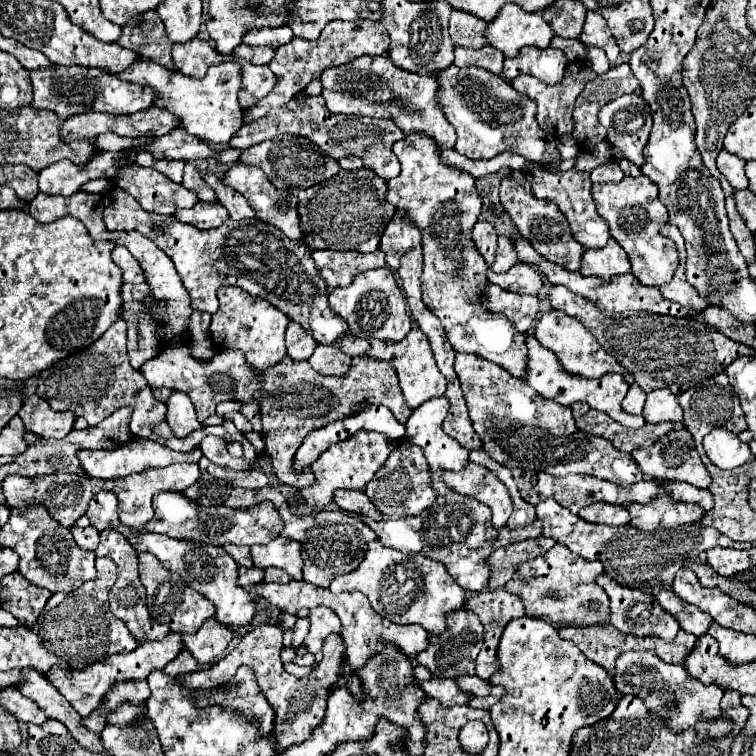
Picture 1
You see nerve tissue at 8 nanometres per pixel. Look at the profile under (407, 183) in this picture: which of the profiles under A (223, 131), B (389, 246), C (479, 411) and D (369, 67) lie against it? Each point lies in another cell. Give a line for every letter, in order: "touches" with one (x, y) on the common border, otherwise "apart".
A: apart
B: touches (412, 225)
C: touches (492, 362)
D: touches (429, 135)

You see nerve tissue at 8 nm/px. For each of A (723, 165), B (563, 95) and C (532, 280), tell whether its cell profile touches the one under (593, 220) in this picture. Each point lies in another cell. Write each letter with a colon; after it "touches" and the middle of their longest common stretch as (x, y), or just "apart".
A: apart
B: apart
C: apart

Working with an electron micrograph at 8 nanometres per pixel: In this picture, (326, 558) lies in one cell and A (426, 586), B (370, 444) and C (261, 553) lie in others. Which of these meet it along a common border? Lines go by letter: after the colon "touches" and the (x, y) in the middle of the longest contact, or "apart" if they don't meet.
A: touches (356, 567)
B: touches (315, 511)
C: touches (300, 552)

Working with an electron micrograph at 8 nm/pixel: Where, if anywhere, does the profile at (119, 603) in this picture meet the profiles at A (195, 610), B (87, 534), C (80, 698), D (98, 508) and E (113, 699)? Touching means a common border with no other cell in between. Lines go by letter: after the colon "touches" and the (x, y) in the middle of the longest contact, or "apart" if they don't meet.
A: touches (145, 597)
B: touches (99, 541)
C: touches (156, 640)
D: touches (115, 530)
E: apart

